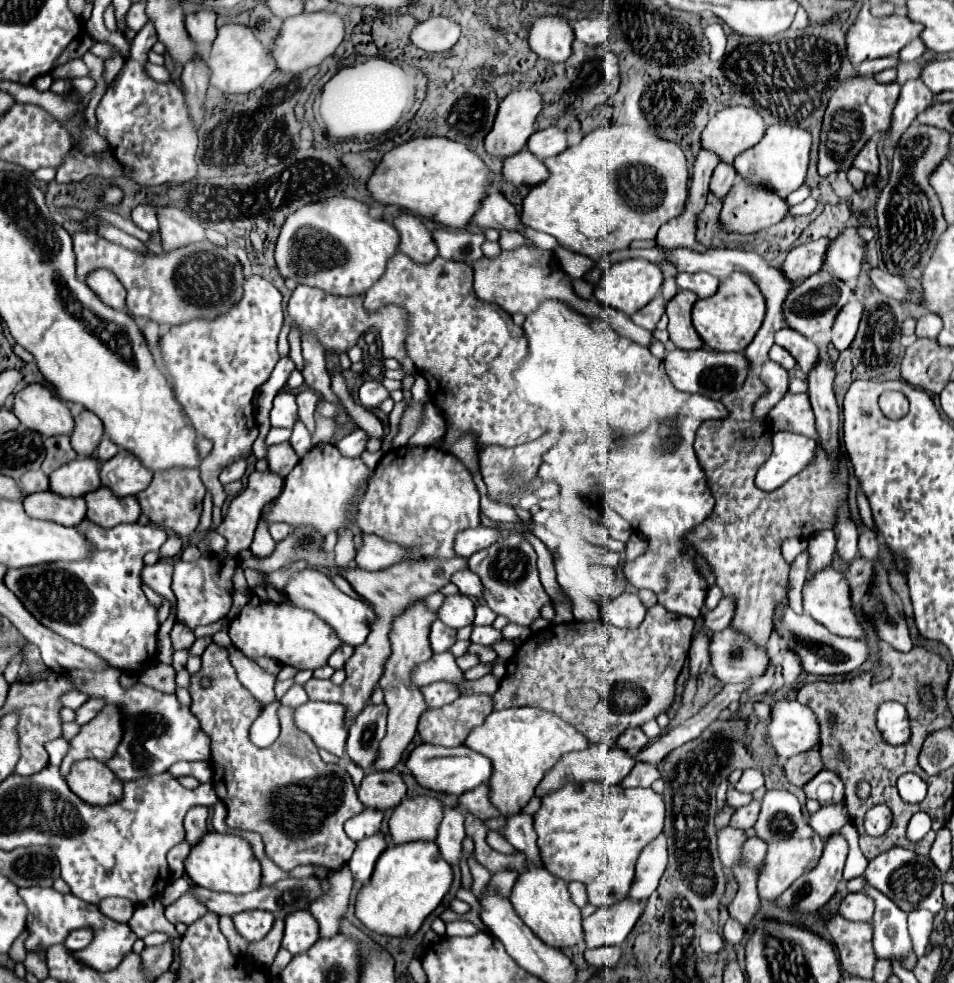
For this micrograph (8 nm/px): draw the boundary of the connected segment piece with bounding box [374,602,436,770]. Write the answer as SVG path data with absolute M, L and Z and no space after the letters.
M416 602L404 612L404 616L400 616L392 624L392 632L390 632L392 654L386 662L384 676L380 678L380 688L384 692L384 700L388 706L388 734L380 742L380 756L374 764L376 770L392 770L400 762L404 748L412 742L416 734L420 714L428 710L428 704L424 700L424 694L420 692L420 686L412 684L412 668L416 668L416 664L422 664L432 656L432 650L428 644L428 628L434 620L436 620L436 614L428 612L424 602Z

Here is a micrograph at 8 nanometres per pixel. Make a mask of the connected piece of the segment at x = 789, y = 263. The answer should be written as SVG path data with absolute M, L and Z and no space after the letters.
M820 238L816 242L796 246L788 252L780 270L784 272L784 276L788 276L788 280L792 280L792 286L800 284L800 280L806 280L808 276L812 276L812 272L818 272L822 268L828 242L830 238Z

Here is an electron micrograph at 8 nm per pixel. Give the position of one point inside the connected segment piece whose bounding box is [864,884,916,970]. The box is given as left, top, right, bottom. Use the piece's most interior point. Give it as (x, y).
(891, 938)

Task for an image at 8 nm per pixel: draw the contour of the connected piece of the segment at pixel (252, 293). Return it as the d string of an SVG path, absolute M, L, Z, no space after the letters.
M248 276L244 298L226 316L172 326L160 336L158 354L172 380L176 400L192 420L198 436L214 442L212 452L200 464L200 476L216 506L222 506L226 500L224 486L218 480L220 472L252 456L252 444L258 438L252 398L280 360L276 350L280 330L282 294L264 278Z

